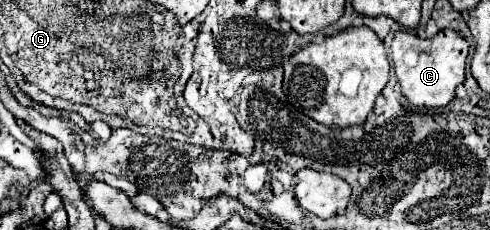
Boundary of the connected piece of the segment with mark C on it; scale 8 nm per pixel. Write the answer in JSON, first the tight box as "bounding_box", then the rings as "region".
{"bounding_box":[391,28,469,108],"region":[[[451,28],[441,30],[433,38],[421,38],[415,32],[407,32],[407,30],[395,32],[393,44],[391,44],[391,58],[393,58],[393,64],[395,64],[397,82],[401,84],[403,96],[417,108],[441,108],[441,106],[447,106],[455,98],[455,88],[465,80],[467,52],[469,52],[469,42],[465,38],[461,38]]]}

